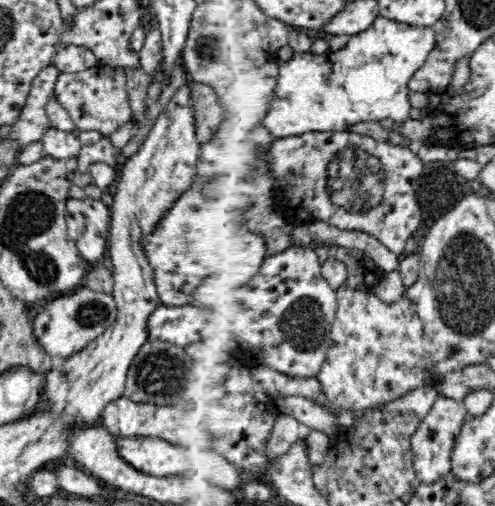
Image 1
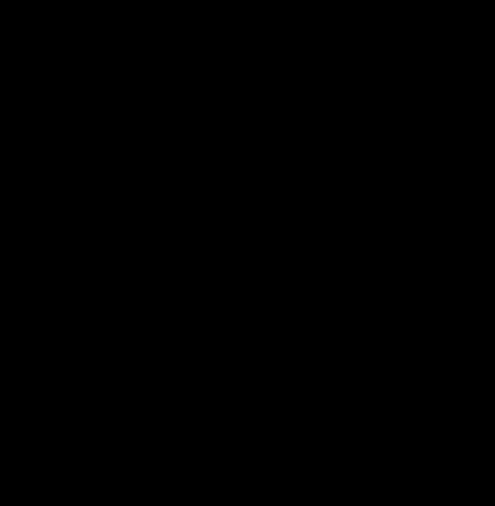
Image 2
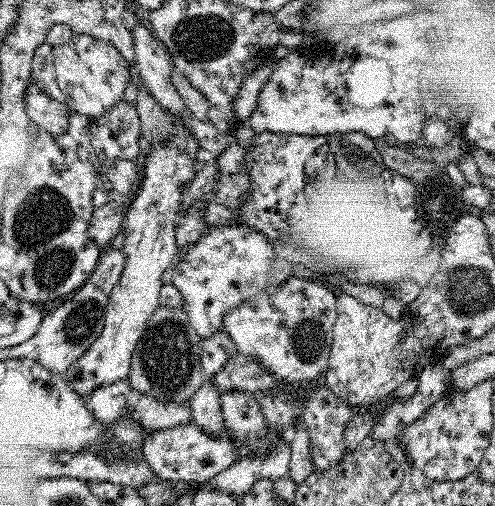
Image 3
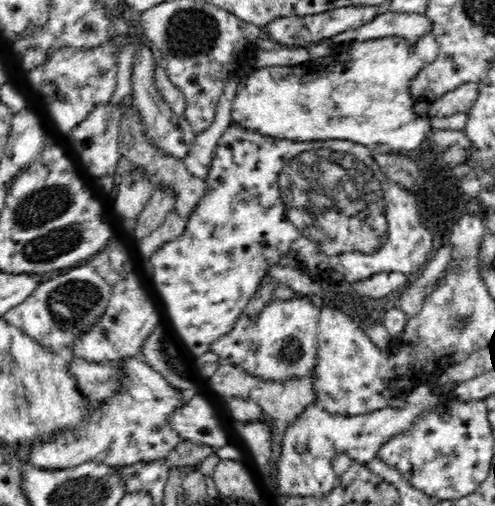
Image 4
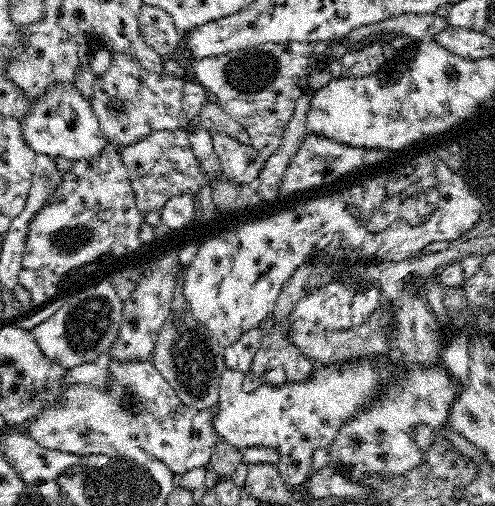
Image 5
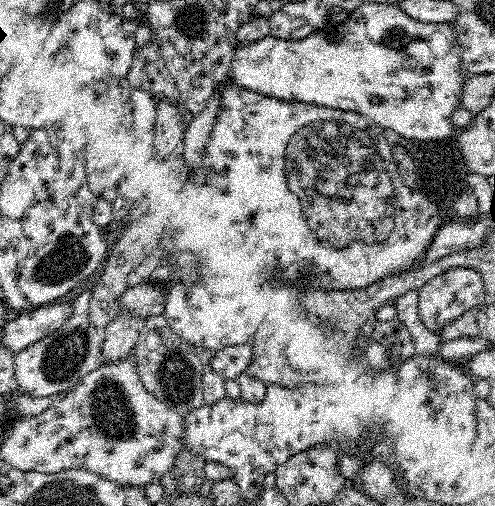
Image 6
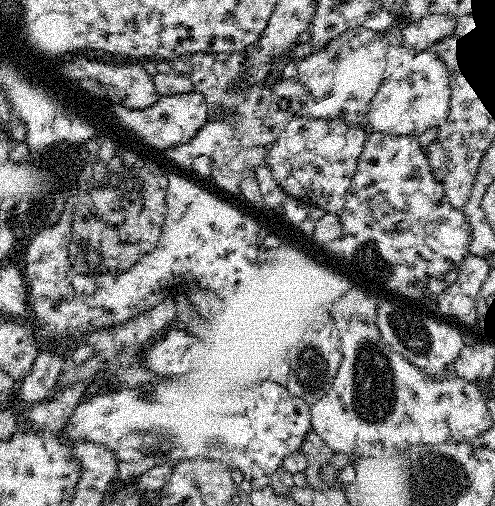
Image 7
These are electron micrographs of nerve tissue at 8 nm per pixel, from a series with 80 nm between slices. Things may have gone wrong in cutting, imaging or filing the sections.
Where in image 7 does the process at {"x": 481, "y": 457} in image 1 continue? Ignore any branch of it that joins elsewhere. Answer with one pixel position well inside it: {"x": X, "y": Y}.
{"x": 31, "y": 476}

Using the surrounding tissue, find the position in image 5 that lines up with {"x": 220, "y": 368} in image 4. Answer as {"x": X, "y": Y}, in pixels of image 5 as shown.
{"x": 258, "y": 348}

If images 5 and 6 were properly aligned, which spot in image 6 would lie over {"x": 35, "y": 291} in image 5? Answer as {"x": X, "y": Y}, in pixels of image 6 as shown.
{"x": 4, "y": 288}

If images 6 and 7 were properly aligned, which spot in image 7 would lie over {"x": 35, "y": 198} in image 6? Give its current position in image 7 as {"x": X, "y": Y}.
{"x": 398, "y": 204}

